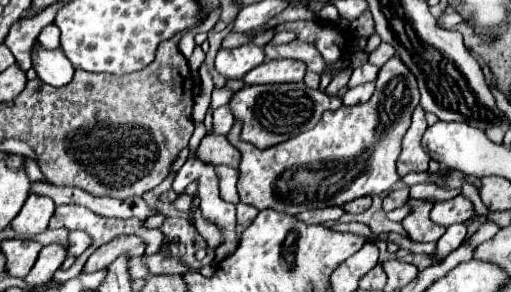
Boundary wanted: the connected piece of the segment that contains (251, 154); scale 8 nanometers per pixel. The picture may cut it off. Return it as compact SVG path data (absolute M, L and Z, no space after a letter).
M398 55L386 61L386 65L380 69L378 79L376 79L376 91L374 95L362 103L362 105L352 105L352 107L340 107L336 111L326 111L318 125L310 131L304 131L288 141L282 141L274 147L268 149L258 149L250 143L240 141L240 123L234 123L228 141L242 153L240 161L240 177L238 177L238 193L240 201L254 205L256 209L276 209L280 213L290 213L298 215L308 209L318 209L318 207L330 207L330 205L344 205L356 197L362 195L376 195L392 189L392 185L401 179L408 186L431 182L439 187L444 187L442 178L446 175L448 168L439 170L436 173L428 171L422 173L409 173L403 178L396 173L396 159L400 155L400 141L406 129L410 127L410 117L412 111L416 109L420 101L420 91L418 91L418 81L414 73L402 63Z

